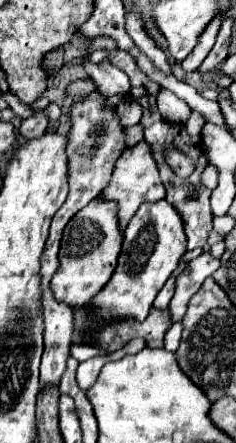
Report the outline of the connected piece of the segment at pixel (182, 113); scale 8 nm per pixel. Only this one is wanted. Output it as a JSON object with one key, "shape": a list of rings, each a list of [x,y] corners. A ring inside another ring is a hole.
{"shape":[[[161,89],[159,97],[157,97],[157,107],[159,107],[163,119],[169,123],[185,123],[191,115],[189,105],[167,89]]]}

